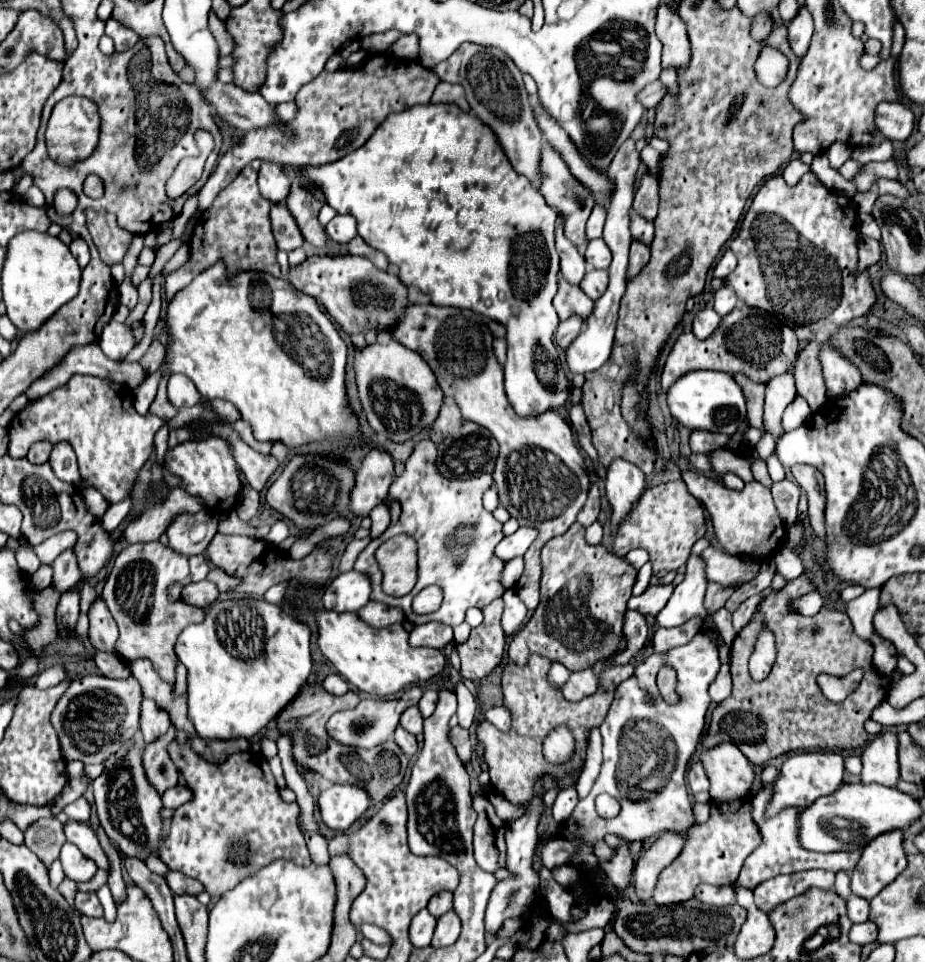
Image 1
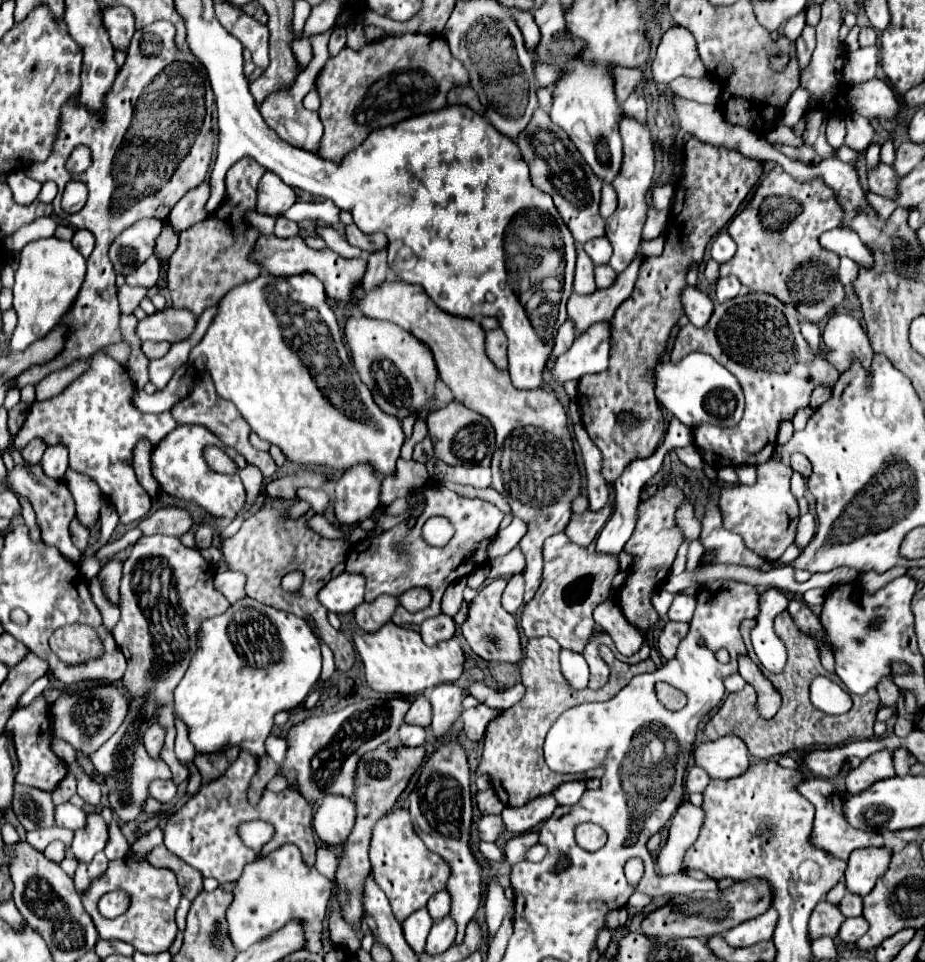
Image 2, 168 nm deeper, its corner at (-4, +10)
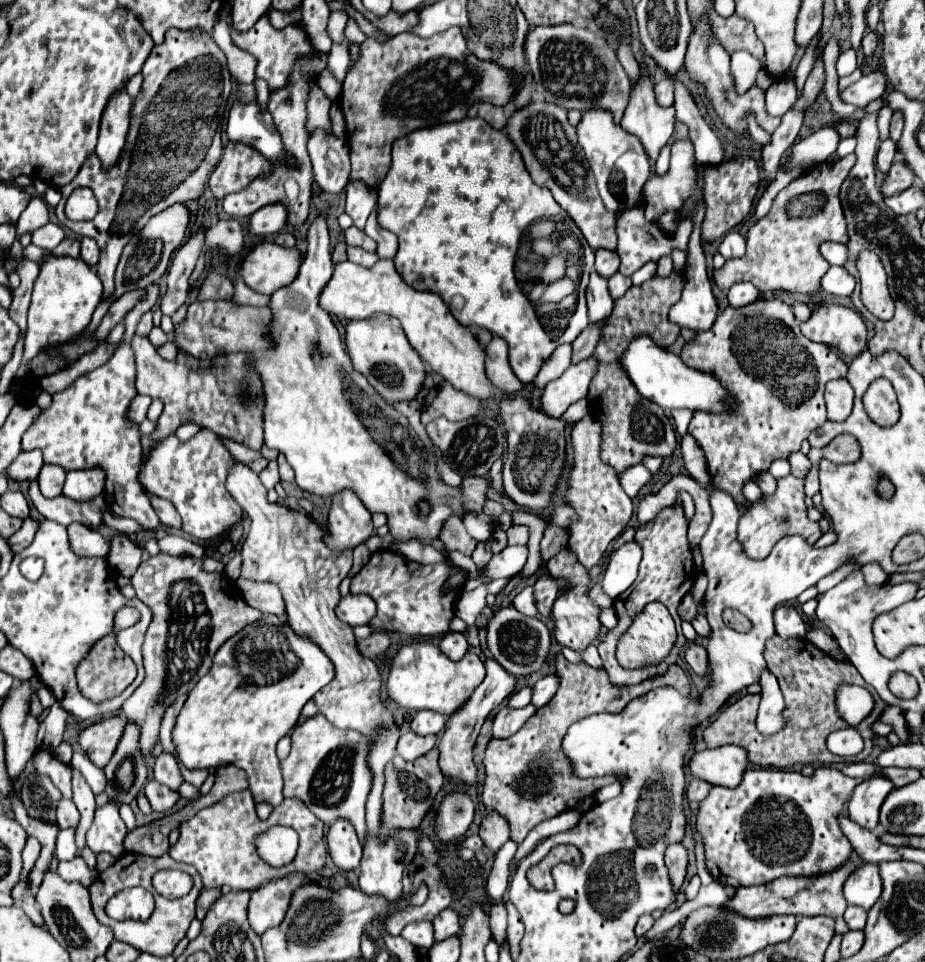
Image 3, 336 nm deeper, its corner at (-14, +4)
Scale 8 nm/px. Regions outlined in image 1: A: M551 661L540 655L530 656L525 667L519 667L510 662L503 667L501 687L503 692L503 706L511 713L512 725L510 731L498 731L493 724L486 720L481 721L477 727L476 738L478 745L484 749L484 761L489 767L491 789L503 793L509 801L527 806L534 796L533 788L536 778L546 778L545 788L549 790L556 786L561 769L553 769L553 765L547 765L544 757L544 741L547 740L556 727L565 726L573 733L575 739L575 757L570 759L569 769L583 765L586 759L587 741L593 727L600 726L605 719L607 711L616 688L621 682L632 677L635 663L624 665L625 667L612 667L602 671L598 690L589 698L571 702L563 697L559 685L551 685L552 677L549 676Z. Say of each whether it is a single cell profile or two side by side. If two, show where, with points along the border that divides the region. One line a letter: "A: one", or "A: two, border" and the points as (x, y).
A: one

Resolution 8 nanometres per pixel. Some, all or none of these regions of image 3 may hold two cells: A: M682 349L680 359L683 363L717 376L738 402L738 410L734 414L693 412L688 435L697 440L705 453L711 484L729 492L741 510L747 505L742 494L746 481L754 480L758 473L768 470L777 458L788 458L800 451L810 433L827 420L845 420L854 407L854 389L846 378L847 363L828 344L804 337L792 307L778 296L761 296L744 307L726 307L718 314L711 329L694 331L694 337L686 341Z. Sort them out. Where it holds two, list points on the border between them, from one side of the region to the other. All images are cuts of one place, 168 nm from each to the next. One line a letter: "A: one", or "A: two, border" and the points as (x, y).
A: two, border (845, 378), (831, 379), (824, 386), (823, 399), (828, 419)

